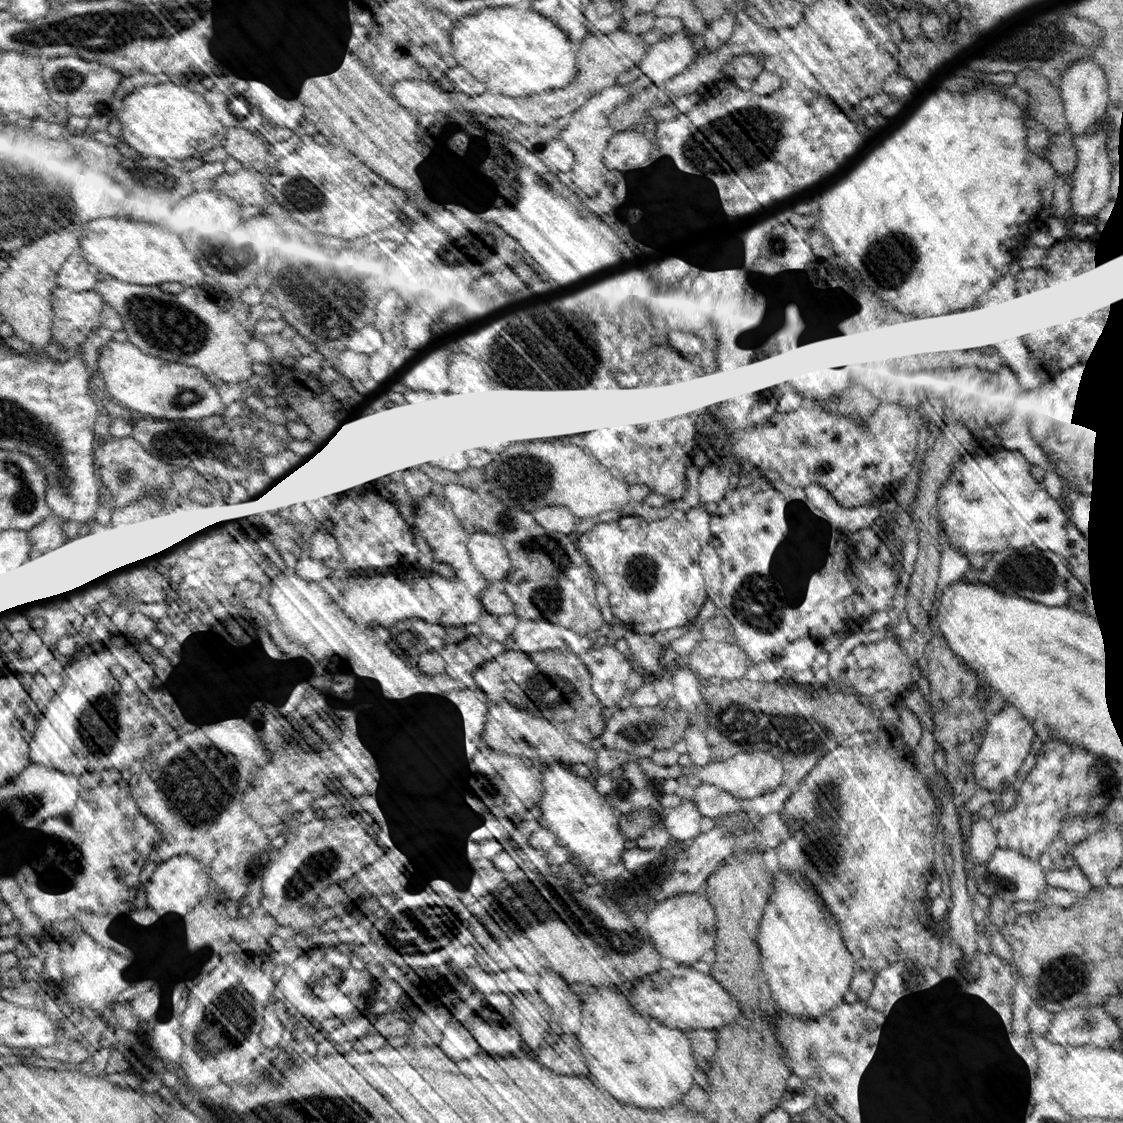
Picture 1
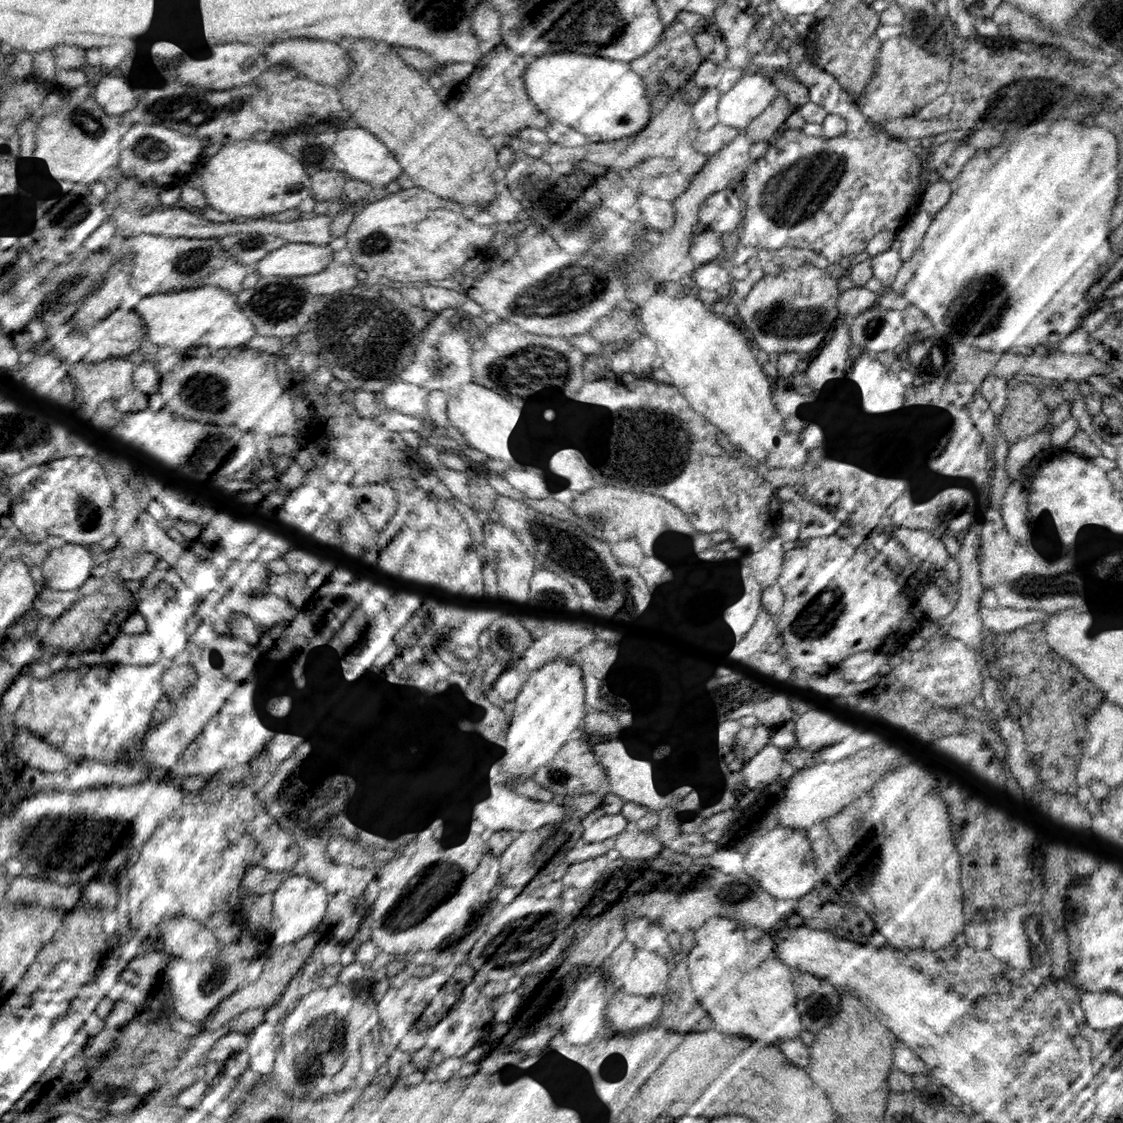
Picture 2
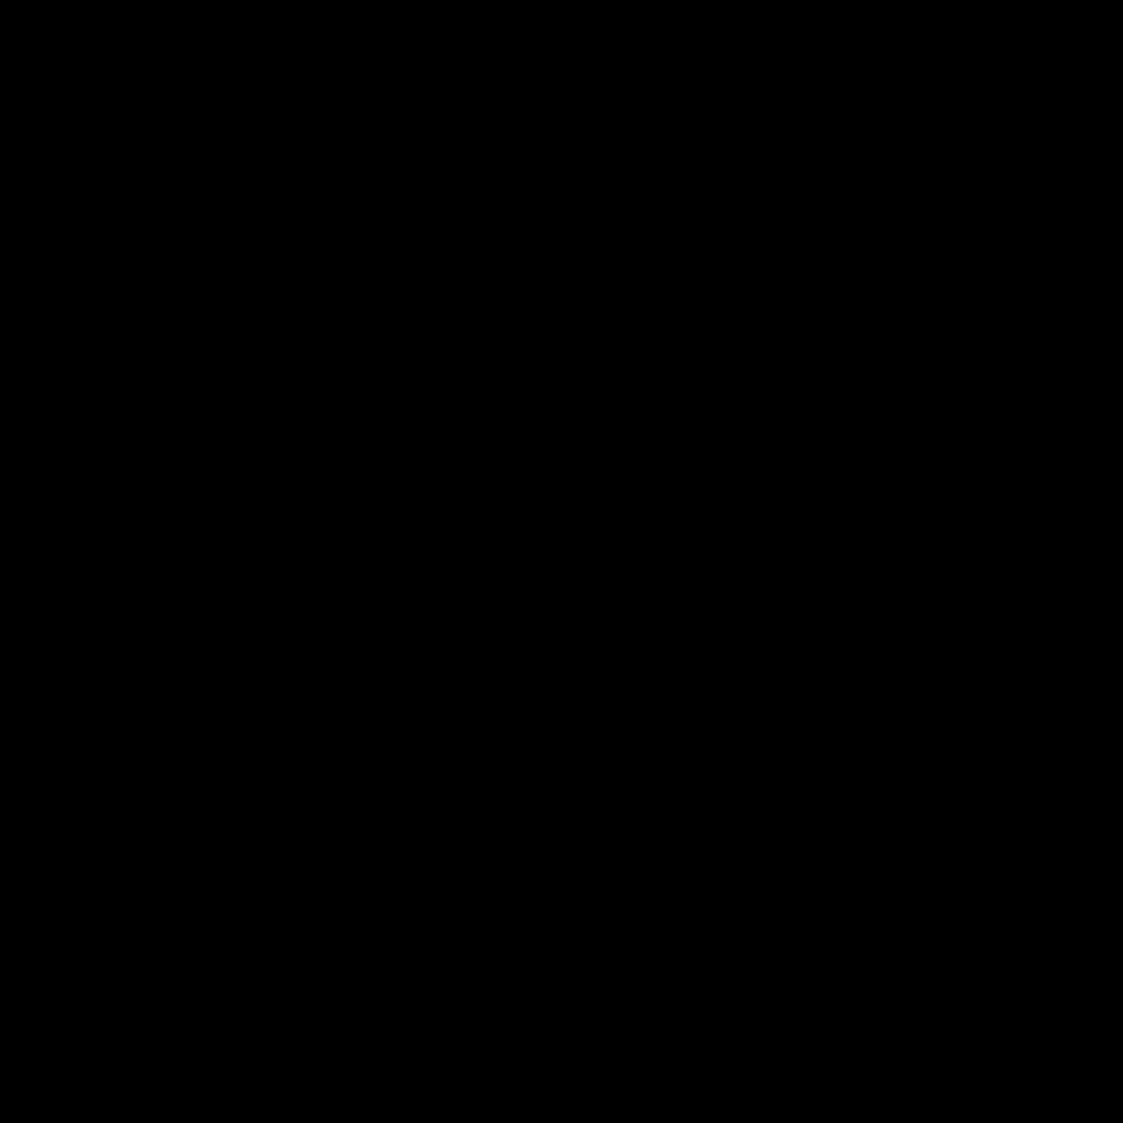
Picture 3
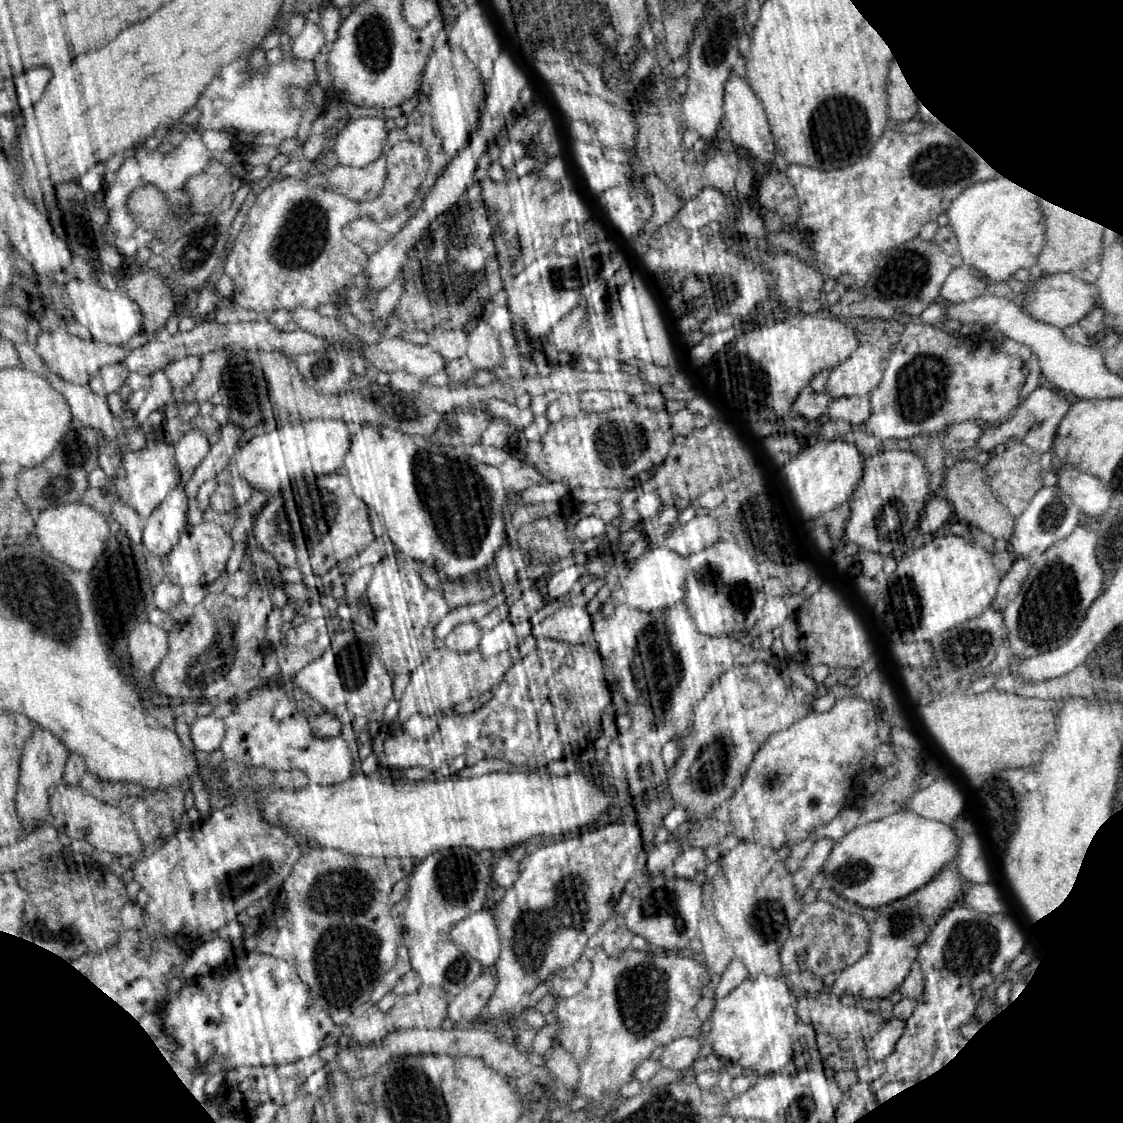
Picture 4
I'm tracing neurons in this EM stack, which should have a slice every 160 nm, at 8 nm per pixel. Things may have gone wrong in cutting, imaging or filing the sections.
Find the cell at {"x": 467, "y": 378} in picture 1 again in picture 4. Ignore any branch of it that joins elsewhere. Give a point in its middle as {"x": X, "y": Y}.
{"x": 569, "y": 624}

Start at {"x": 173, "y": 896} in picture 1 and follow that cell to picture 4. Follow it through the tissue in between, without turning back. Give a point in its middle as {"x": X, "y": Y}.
{"x": 360, "y": 141}

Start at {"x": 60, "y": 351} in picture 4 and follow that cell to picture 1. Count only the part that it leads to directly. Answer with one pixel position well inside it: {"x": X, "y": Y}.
{"x": 530, "y": 1014}

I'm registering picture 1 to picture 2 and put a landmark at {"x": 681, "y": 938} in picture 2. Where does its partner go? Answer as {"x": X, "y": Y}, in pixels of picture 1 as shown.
{"x": 570, "y": 970}

